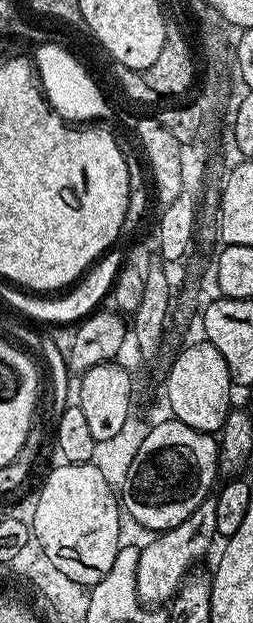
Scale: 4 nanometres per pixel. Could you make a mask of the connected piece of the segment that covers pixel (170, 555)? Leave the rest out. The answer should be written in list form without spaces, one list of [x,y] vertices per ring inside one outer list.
[[[209,497],[202,501],[202,505],[198,505],[198,509],[194,509],[194,513],[190,513],[190,517],[186,517],[186,521],[182,521],[182,525],[159,532],[153,538],[156,540],[148,548],[145,546],[141,550],[136,570],[136,588],[141,603],[164,605],[171,600],[182,585],[182,581],[199,564],[196,562],[211,549],[212,542],[217,542],[217,525],[216,501],[215,498]]]

